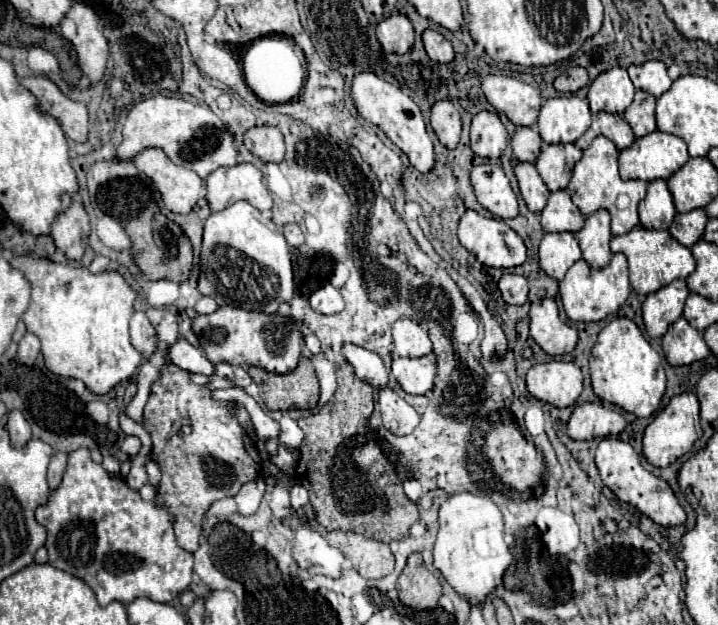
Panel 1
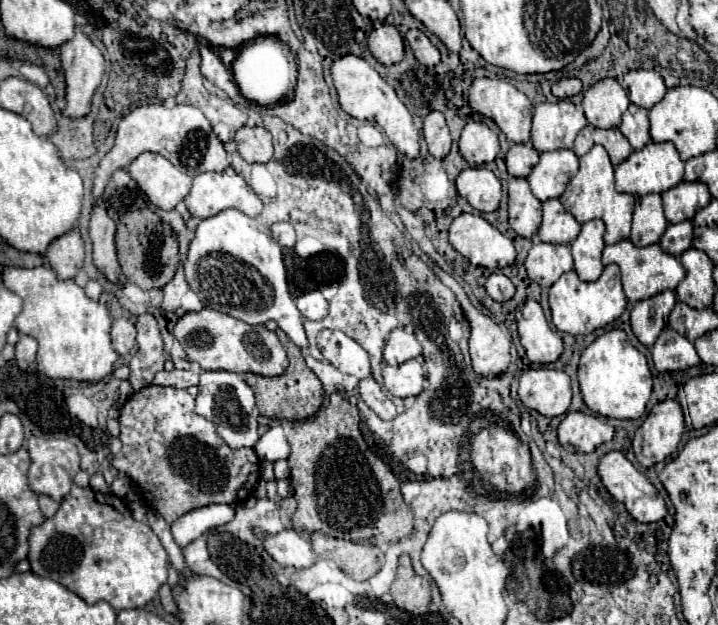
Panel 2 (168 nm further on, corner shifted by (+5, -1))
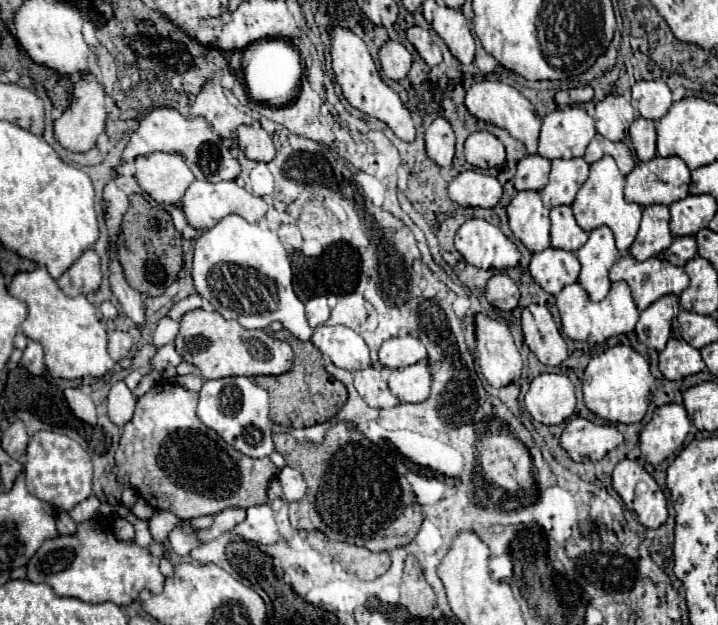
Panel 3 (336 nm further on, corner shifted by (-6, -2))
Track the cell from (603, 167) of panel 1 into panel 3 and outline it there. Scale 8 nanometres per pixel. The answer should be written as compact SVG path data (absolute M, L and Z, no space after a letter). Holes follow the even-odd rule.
M603 157L591 165L589 179L579 189L579 193L571 205L575 221L583 231L593 231L601 225L607 225L613 231L615 241L617 241L617 249L621 253L625 253L631 247L631 243L637 237L639 223L641 223L641 207L635 203L627 203L623 199L623 187L625 187L625 177L619 173L613 157Z

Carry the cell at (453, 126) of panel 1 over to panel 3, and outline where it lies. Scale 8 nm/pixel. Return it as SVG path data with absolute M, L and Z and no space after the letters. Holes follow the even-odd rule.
M439 117L425 129L425 151L439 167L449 167L455 155L455 135L447 119Z

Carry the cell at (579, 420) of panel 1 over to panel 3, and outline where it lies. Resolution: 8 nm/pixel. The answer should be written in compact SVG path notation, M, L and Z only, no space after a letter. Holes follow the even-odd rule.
M581 417L571 419L561 435L561 447L573 461L581 461L581 457L601 461L619 443L623 443L623 435L617 431L617 427L595 425Z

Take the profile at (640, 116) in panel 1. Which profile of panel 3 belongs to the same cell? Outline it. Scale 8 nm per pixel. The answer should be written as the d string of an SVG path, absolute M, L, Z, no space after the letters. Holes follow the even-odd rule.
M637 117L629 127L629 139L639 161L649 161L651 157L657 155L657 145L655 145L657 133L653 121Z

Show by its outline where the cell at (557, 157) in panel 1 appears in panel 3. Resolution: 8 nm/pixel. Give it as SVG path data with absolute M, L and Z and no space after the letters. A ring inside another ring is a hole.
M555 159L551 165L549 183L541 191L543 203L551 209L557 205L571 205L579 187L589 177L589 163L579 159Z

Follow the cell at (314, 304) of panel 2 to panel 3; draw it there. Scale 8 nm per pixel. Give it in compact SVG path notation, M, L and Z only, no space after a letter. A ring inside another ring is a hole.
M313 297L305 303L305 311L307 311L307 321L311 327L319 327L329 319L329 305L327 305L327 297Z

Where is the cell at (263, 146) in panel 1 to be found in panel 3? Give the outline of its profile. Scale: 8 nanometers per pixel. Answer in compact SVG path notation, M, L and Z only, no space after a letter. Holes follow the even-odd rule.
M241 125L237 129L237 143L247 159L271 161L275 157L275 145L269 133L259 125Z

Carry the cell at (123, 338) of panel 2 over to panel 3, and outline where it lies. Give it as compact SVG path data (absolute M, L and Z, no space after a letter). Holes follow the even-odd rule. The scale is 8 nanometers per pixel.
M113 331L109 335L109 355L113 361L119 361L119 359L131 355L131 349L133 349L133 339L129 333Z

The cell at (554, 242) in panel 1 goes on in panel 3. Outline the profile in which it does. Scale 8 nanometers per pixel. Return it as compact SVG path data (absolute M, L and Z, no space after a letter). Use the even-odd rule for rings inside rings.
M545 249L535 253L529 263L529 273L533 281L547 293L557 295L565 285L571 285L579 277L579 261L575 253L563 249Z

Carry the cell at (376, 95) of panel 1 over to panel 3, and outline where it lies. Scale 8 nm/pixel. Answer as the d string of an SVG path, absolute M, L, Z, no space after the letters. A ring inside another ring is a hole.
M333 27L329 31L329 37L331 37L331 59L333 59L333 73L335 73L335 79L337 83L341 85L343 89L343 95L345 99L359 111L371 115L371 117L377 117L381 121L385 121L393 133L403 139L403 141L413 141L415 139L415 125L413 125L413 119L409 115L409 111L403 107L399 95L387 87L383 83L383 79L379 77L379 71L371 59L371 53L365 45L365 41L361 37L357 37L353 31L349 31L347 27Z

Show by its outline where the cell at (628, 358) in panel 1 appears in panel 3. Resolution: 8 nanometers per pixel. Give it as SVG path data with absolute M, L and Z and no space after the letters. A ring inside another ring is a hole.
M615 345L611 349L607 349L601 355L595 355L589 365L585 367L585 375L583 375L583 401L587 405L589 411L593 411L597 417L611 421L611 423L639 423L645 417L645 411L651 403L655 391L655 377L649 371L649 363L643 355L639 355L635 349L631 349L629 345Z

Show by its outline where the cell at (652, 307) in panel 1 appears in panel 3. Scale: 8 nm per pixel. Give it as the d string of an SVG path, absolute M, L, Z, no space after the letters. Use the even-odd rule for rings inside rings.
M667 295L649 305L645 311L641 311L635 333L645 347L655 351L665 349L665 343L671 335L671 321L675 317L675 307L677 307L677 297Z

